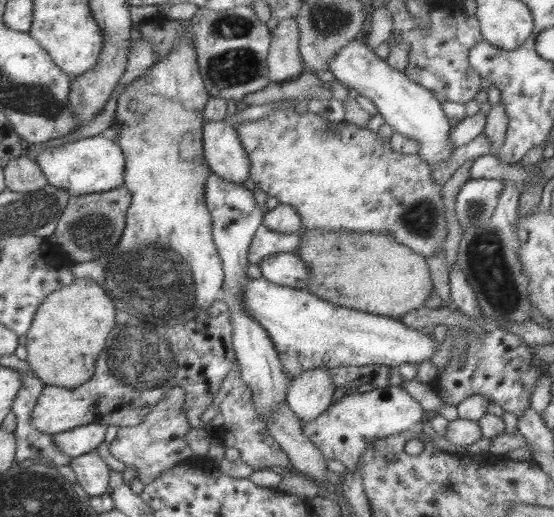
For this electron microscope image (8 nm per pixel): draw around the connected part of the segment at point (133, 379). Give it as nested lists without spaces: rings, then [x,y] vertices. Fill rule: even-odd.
[[[221,298],[213,301],[205,310],[195,314],[192,319],[184,320],[183,324],[166,327],[145,324],[125,311],[117,314],[115,330],[111,330],[111,338],[106,338],[106,344],[99,353],[98,365],[94,377],[89,382],[77,388],[46,385],[39,395],[37,406],[32,412],[32,425],[47,434],[59,434],[68,430],[88,425],[103,423],[105,426],[116,427],[137,426],[141,424],[151,409],[162,400],[162,396],[175,386],[184,390],[182,413],[188,419],[190,428],[203,429],[200,414],[212,404],[215,392],[227,371],[235,363],[232,347],[232,324],[230,310]]]

